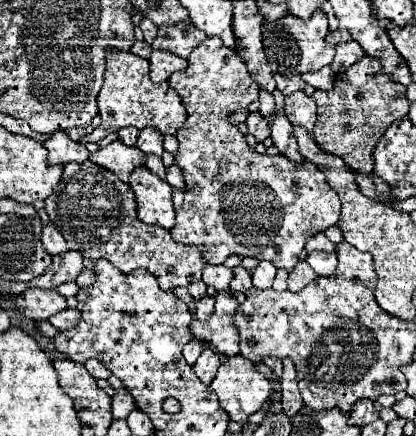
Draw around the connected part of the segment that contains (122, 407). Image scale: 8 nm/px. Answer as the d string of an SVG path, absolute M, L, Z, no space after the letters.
M119 390L113 396L113 420L125 420L131 410L135 410L135 400L127 390Z

